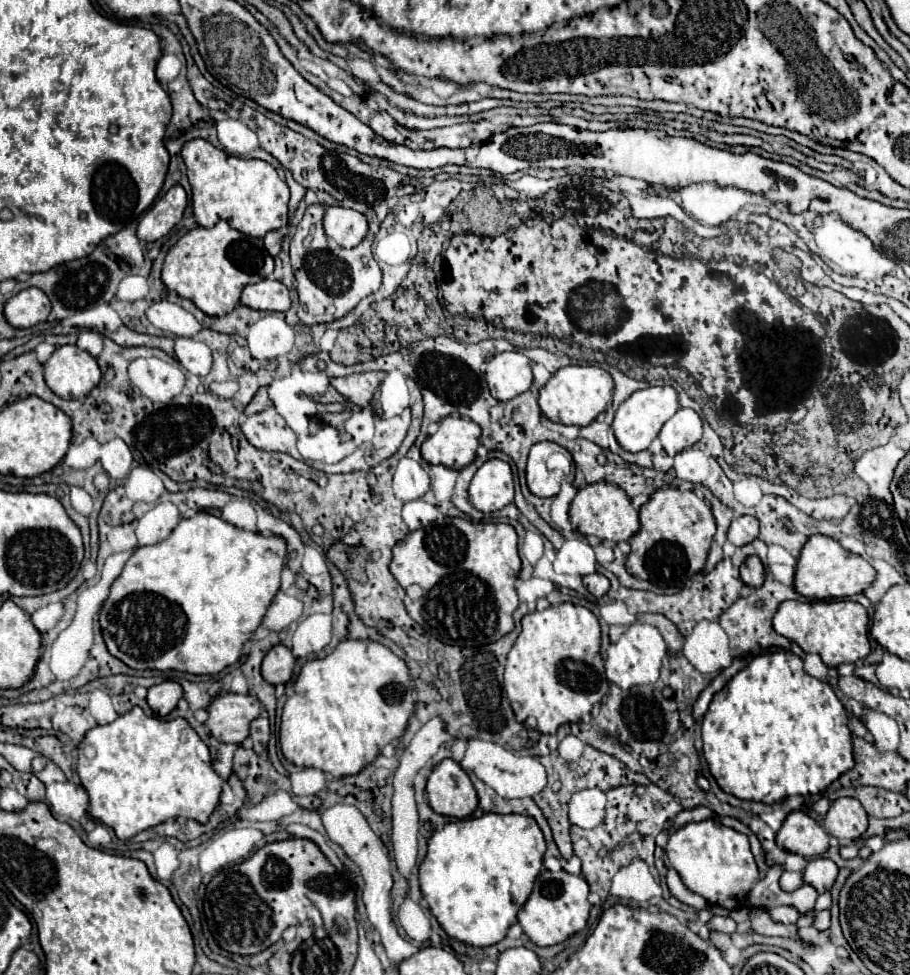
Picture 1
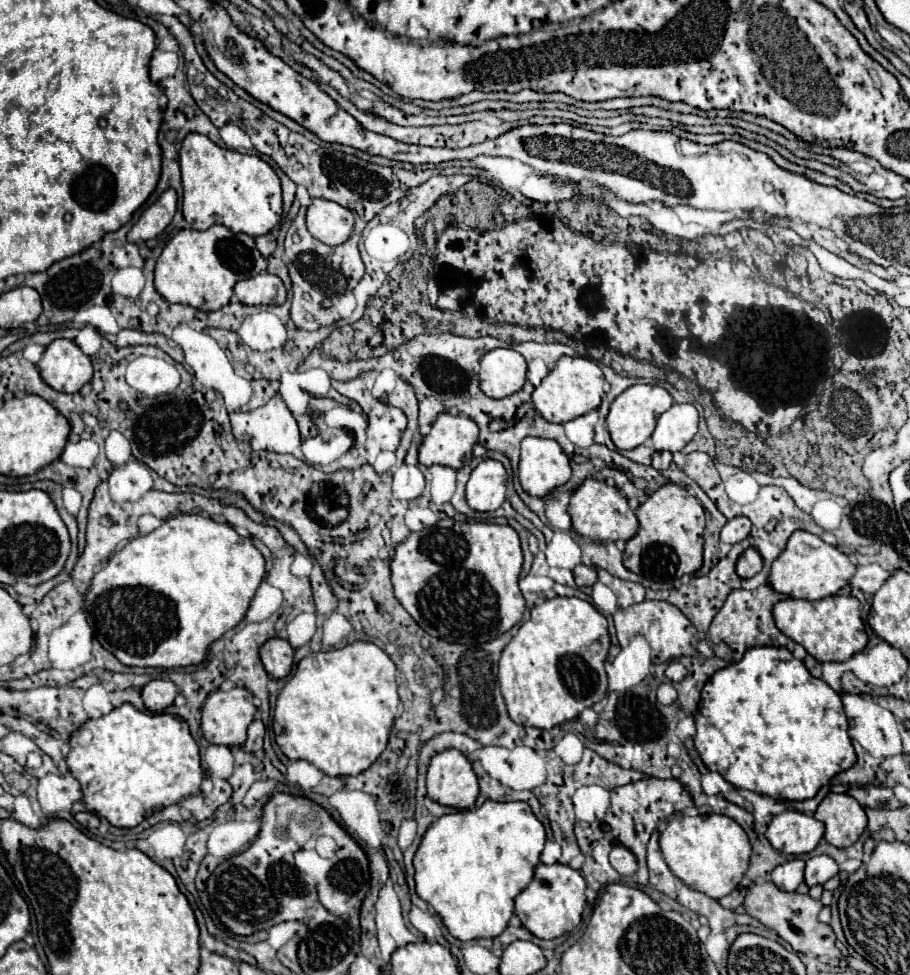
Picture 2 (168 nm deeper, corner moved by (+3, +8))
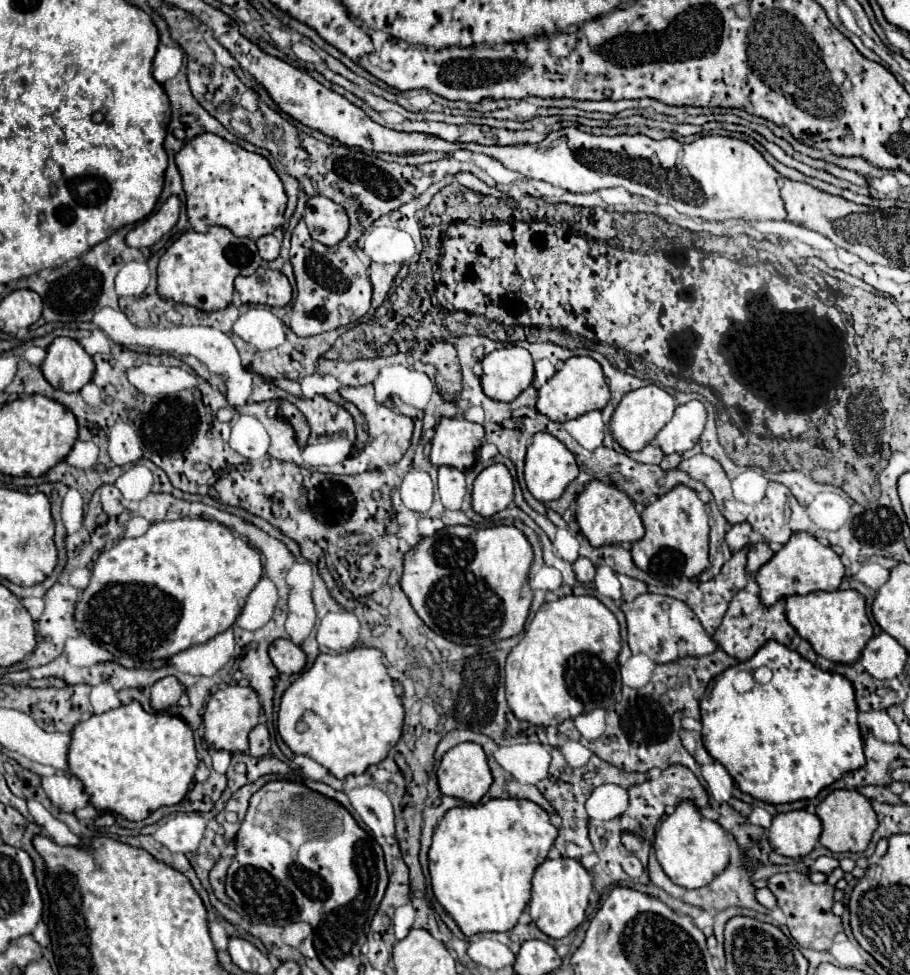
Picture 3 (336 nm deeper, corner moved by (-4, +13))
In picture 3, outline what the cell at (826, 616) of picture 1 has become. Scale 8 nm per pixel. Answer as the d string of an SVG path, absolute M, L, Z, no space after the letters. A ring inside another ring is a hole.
M835 590L835 592L811 592L807 596L787 596L785 614L789 624L799 632L801 638L811 642L813 650L839 664L849 664L857 660L873 636L873 626L867 618L865 598L857 590Z

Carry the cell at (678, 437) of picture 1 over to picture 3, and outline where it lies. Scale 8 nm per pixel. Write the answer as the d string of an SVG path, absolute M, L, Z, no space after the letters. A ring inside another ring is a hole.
M691 400L675 408L671 422L667 422L657 434L657 444L665 454L683 454L693 448L705 428L707 410L699 400Z

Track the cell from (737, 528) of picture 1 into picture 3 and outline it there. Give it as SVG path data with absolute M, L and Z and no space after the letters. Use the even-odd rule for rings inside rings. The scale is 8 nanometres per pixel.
M739 522L733 524L731 530L725 534L725 542L729 544L729 548L741 550L743 546L749 544L749 534L751 534L751 526L747 522Z

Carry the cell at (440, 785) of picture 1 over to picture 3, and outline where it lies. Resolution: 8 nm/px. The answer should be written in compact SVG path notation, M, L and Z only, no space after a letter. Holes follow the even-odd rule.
M463 742L447 750L439 764L437 780L445 796L461 798L469 804L479 804L493 782L485 752L475 742Z

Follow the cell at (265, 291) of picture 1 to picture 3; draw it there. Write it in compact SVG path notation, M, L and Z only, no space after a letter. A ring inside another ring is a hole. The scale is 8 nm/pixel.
M263 264L251 276L237 276L235 290L243 304L267 304L267 306L287 306L291 302L293 290L283 272L271 270Z

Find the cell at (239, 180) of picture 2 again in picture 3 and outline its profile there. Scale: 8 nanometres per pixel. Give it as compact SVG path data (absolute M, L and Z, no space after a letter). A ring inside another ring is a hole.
M205 132L183 144L175 156L175 164L183 176L187 194L185 208L195 232L207 232L209 226L217 224L229 228L235 236L257 240L283 226L287 204L285 188L265 156L247 152L237 144Z

